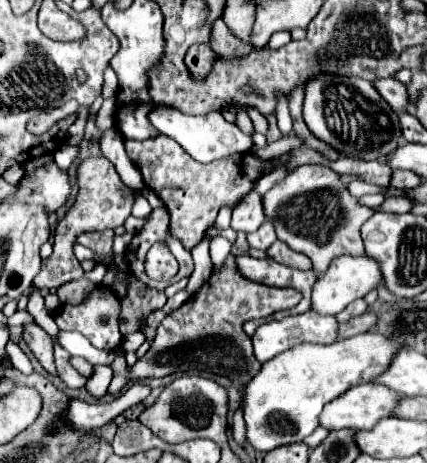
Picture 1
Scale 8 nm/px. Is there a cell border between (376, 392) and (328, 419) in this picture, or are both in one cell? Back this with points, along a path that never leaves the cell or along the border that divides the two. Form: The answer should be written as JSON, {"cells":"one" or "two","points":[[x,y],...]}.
{"cells":"one","points":[[354,409]]}

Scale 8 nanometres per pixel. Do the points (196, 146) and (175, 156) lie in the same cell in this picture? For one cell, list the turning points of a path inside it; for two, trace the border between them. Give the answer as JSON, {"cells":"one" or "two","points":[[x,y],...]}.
{"cells":"two","points":[[161,134],[174,139],[186,153],[189,153],[200,163],[208,164],[212,161],[223,159],[225,156],[229,157],[230,155],[250,152]]}

